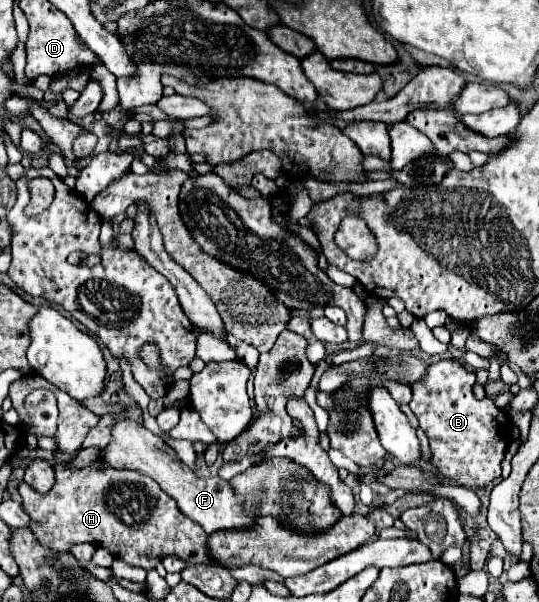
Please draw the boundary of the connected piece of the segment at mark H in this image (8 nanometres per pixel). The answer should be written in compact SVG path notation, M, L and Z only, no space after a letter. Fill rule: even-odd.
M102 457L88 467L76 469L56 463L56 483L48 493L36 493L28 483L18 483L22 505L30 515L30 531L36 539L56 553L70 551L76 543L92 543L108 549L128 565L154 569L166 555L176 555L188 563L216 563L208 555L208 537L200 525L184 517L176 501L162 491L152 477L114 469Z

